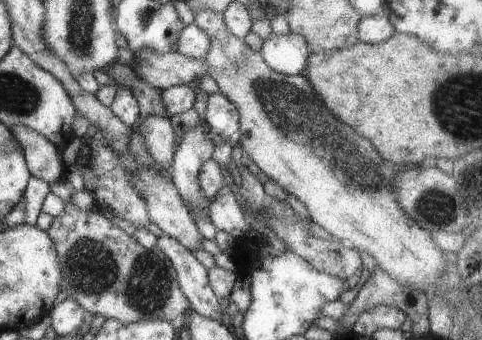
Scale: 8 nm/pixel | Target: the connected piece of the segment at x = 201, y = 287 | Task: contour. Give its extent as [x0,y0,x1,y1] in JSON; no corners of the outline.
[157,234,227,322]

